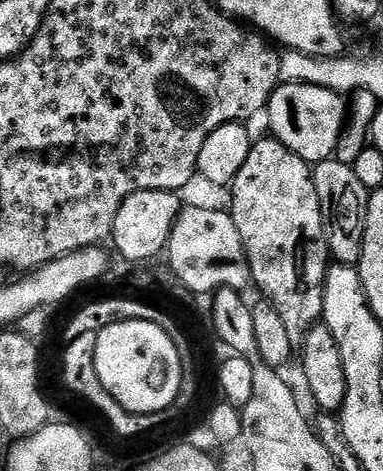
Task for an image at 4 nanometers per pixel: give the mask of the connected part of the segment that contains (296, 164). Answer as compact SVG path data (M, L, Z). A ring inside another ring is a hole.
M267 136L264 142L256 141L252 145L249 160L241 164L241 172L237 172L230 190L229 213L247 249L254 285L259 285L262 297L277 308L279 319L285 324L288 343L295 348L302 347L311 327L323 316L323 285L329 265L329 243L325 237L325 223L315 191L312 167L297 157L288 146Z

